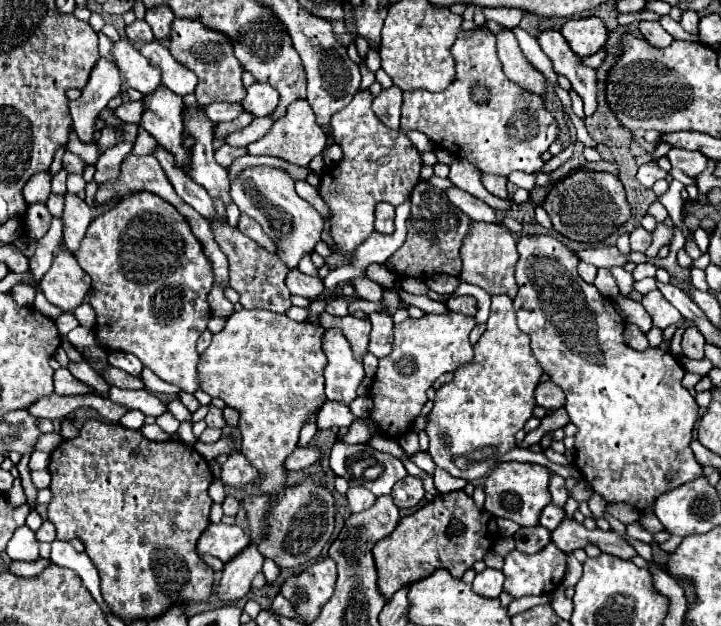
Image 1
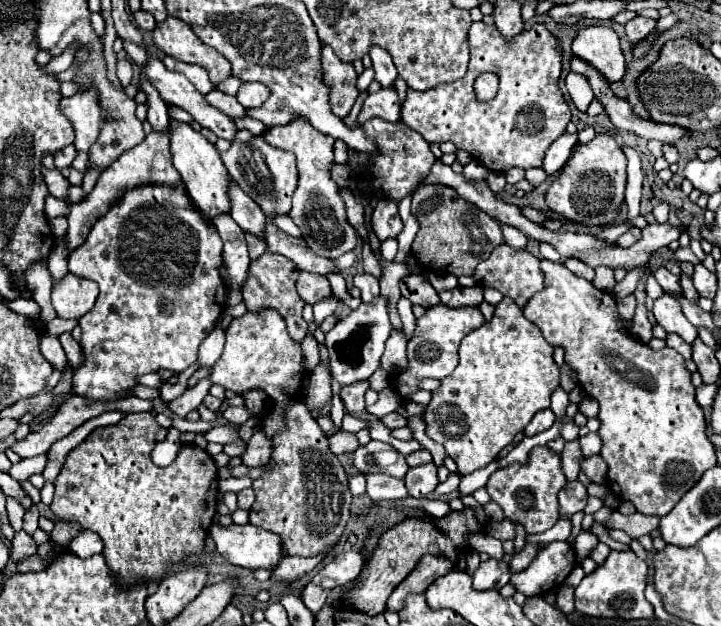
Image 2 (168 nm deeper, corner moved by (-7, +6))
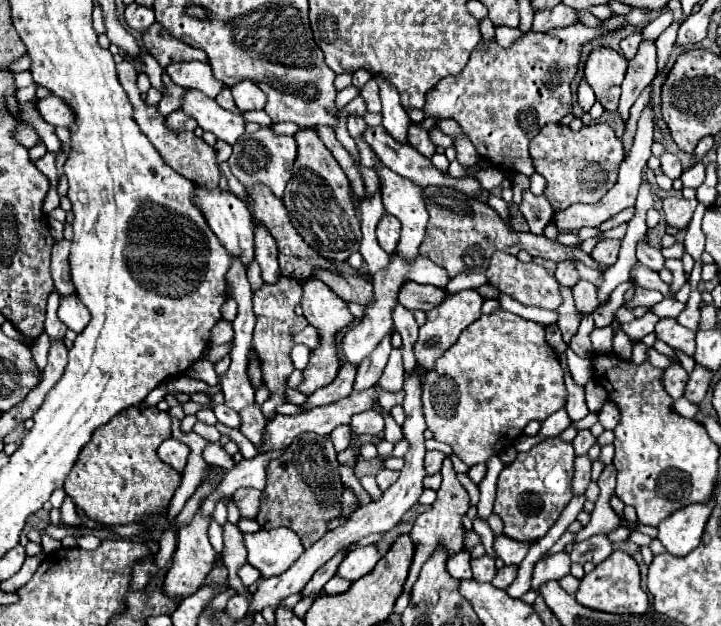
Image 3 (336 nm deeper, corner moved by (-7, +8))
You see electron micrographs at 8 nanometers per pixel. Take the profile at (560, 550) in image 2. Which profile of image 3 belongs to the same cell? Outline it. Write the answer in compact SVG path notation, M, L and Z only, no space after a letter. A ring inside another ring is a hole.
M565 552L541 558L533 570L533 580L531 580L533 590L537 590L539 584L547 580L561 580L565 574L569 574L569 566L571 566L571 560L569 560L569 554Z

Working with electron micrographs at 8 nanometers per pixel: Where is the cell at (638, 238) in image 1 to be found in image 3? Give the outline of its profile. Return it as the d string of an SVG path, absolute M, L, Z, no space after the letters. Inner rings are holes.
M601 240L593 248L591 258L599 264L599 270L605 270L605 268L609 268L609 266L615 264L619 248L621 248L621 240Z

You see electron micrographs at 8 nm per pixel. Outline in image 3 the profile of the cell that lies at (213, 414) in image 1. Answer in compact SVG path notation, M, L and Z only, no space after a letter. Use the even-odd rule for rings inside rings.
M247 406L241 412L241 432L251 440L257 448L259 454L265 454L263 450L263 438L265 438L265 428L267 428L267 418L261 414L257 406Z

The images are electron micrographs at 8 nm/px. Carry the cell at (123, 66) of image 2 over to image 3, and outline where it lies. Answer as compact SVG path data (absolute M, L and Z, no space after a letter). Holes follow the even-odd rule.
M123 60L121 64L117 64L117 76L119 76L119 84L123 86L123 90L127 92L129 100L133 104L133 120L137 122L141 132L151 140L151 144L163 156L163 160L175 172L189 178L195 186L205 188L205 190L215 190L215 186L219 184L219 166L217 166L217 160L215 160L215 150L203 138L197 138L193 132L179 132L179 130L167 128L165 116L159 114L157 108L147 106L145 100L141 98L141 92L137 88L137 68L131 60Z

